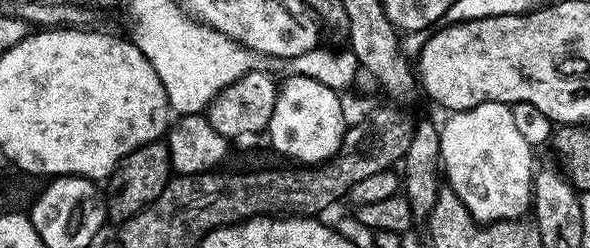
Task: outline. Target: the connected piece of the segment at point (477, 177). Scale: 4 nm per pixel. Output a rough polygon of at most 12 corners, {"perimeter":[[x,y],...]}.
{"perimeter":[[507,104],[440,128],[447,185],[481,224],[532,207],[533,145]]}

